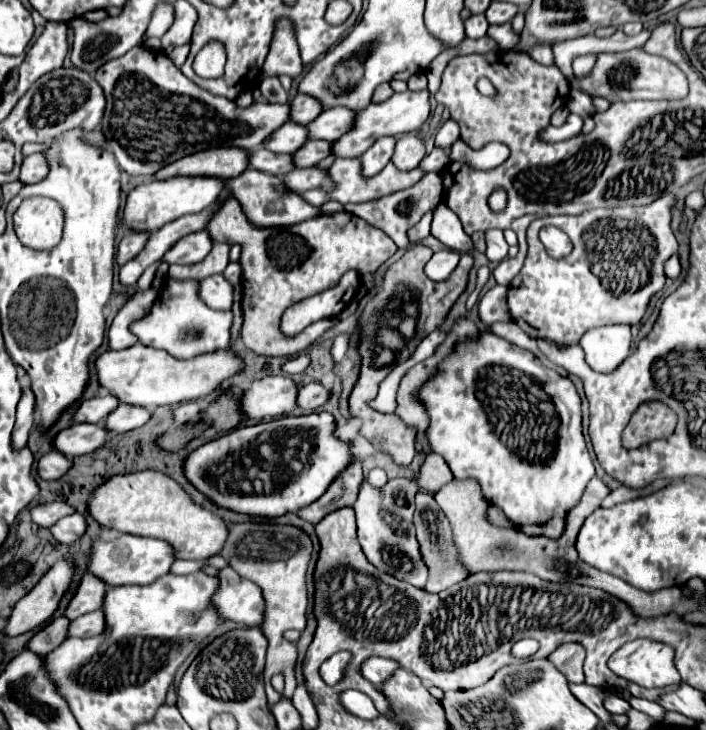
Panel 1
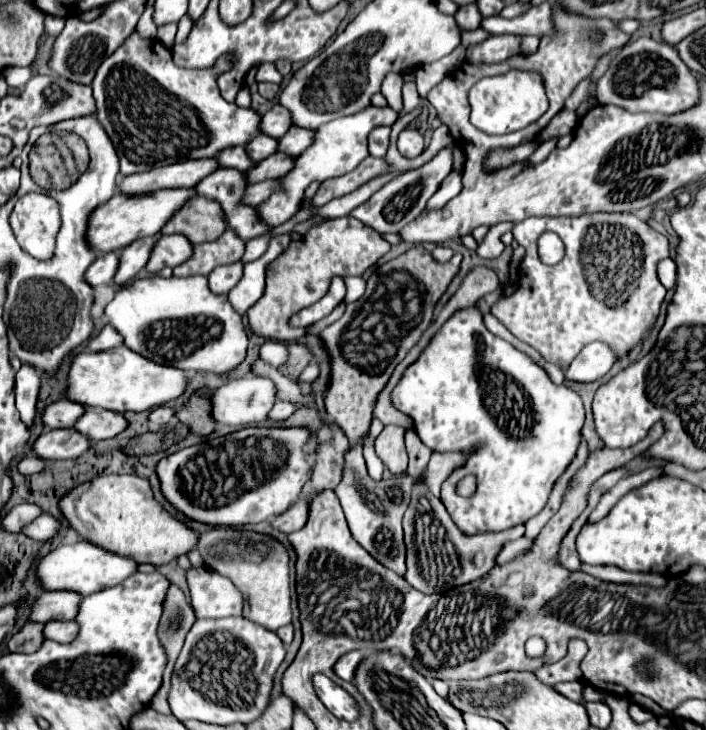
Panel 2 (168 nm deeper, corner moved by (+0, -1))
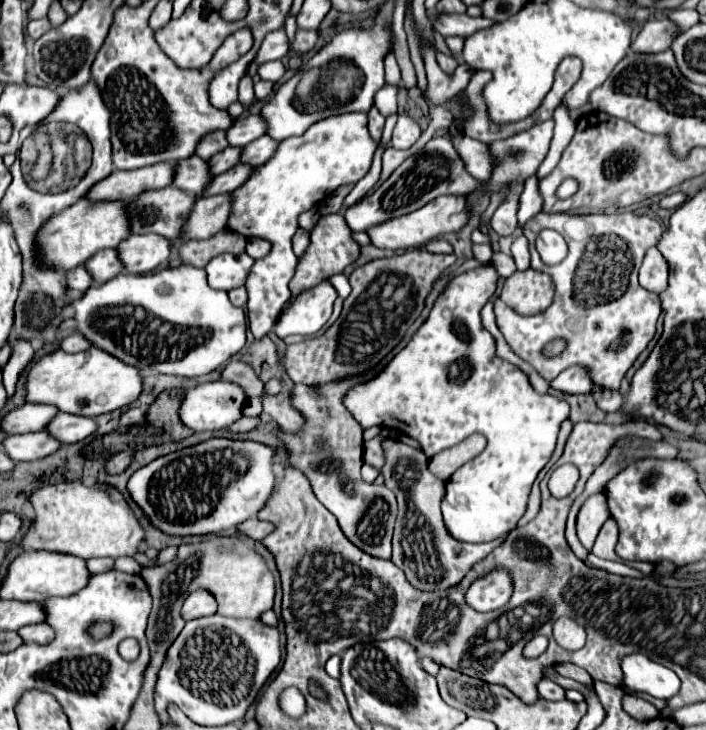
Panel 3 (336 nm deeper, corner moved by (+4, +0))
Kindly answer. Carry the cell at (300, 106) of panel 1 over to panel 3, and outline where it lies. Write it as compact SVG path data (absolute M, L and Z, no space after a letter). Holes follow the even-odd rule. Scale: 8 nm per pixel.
M250 115L244 119L238 117L226 133L232 147L246 147L250 141L256 141L262 135L266 135L266 119L262 115Z

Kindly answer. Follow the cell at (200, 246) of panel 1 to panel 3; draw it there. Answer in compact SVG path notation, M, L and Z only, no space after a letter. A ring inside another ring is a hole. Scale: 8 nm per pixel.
M154 233L130 235L120 243L118 253L128 273L150 273L168 263L172 243L166 241L166 237L158 237Z

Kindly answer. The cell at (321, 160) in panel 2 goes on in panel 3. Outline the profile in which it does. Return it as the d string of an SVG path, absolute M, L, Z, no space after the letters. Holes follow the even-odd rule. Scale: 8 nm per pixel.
M346 113L338 117L328 117L318 123L314 123L304 135L300 137L288 137L282 141L278 147L276 155L266 163L260 165L252 177L242 185L240 189L234 191L234 207L232 215L228 219L228 229L244 235L244 237L262 237L266 239L272 249L266 257L256 259L252 269L250 269L250 281L246 281L248 289L248 321L250 321L250 331L254 337L260 341L266 337L266 333L274 327L282 305L290 299L290 289L288 283L294 277L294 269L298 263L298 257L292 251L292 235L298 229L298 215L318 203L322 203L330 193L334 193L340 185L346 183L358 183L370 169L374 153L377 149L376 143L368 132L368 117L366 113Z

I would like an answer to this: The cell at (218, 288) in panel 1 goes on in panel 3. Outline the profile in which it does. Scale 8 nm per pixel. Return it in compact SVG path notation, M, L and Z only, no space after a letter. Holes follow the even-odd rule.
M222 253L218 257L214 257L208 265L206 265L206 273L208 273L208 283L212 289L222 289L222 291L230 291L234 287L240 287L246 283L246 277L250 273L254 259L248 257L246 253L240 255L230 255L230 253Z

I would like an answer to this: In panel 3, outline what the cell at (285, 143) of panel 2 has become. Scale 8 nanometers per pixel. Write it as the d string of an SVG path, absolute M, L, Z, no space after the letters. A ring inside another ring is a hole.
M264 135L258 141L252 141L242 151L242 163L248 165L264 165L270 157L274 157L274 149L278 149L280 141L274 141L272 137Z

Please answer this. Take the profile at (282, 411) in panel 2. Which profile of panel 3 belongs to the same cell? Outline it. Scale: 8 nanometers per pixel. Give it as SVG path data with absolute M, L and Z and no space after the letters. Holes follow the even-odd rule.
M256 415L256 417L244 417L240 421L236 421L234 425L230 425L228 429L230 431L250 431L250 429L256 429L258 425L262 425L264 421L260 421L262 415Z

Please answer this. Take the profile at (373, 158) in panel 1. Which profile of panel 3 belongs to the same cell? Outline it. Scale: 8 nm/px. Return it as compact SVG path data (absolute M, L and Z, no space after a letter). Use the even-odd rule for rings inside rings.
M372 107L368 111L368 129L370 129L370 137L376 143L380 143L380 137L382 137L382 131L384 131L384 115L376 107Z

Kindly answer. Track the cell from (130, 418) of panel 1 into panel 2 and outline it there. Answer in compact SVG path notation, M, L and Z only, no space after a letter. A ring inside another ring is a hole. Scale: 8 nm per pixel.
M86 408L84 412L86 414L82 414L74 424L74 430L90 438L92 442L114 438L126 428L126 418L122 414L114 414L98 408Z

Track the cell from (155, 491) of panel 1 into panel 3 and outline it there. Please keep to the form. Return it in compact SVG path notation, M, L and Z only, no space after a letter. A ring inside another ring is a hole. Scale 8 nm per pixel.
M66 481L30 495L36 509L36 525L28 531L22 547L46 549L76 555L82 559L90 557L134 557L140 543L144 541L144 529L130 509L124 495L110 485L86 487L82 481ZM110 489L110 491L108 491Z

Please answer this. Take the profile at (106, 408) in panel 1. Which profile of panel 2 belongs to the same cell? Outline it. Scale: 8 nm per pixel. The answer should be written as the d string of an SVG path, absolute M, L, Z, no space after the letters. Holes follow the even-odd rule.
M58 400L50 406L46 406L46 410L42 412L42 424L46 430L72 428L74 422L82 416L82 412L84 412L84 406L78 406L76 402Z

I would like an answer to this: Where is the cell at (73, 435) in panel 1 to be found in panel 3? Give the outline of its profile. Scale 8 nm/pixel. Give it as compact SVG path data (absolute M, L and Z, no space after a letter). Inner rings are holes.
M46 431L26 433L26 435L12 435L4 439L4 451L14 461L36 461L56 453L62 443Z

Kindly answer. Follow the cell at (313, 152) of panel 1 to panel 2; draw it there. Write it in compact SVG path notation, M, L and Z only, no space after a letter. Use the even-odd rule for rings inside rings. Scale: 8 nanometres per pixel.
M270 154L270 158L256 162L256 166L252 166L248 172L244 172L246 184L256 184L262 180L280 178L282 174L292 170L292 166L294 166L294 158L290 158L286 154Z

